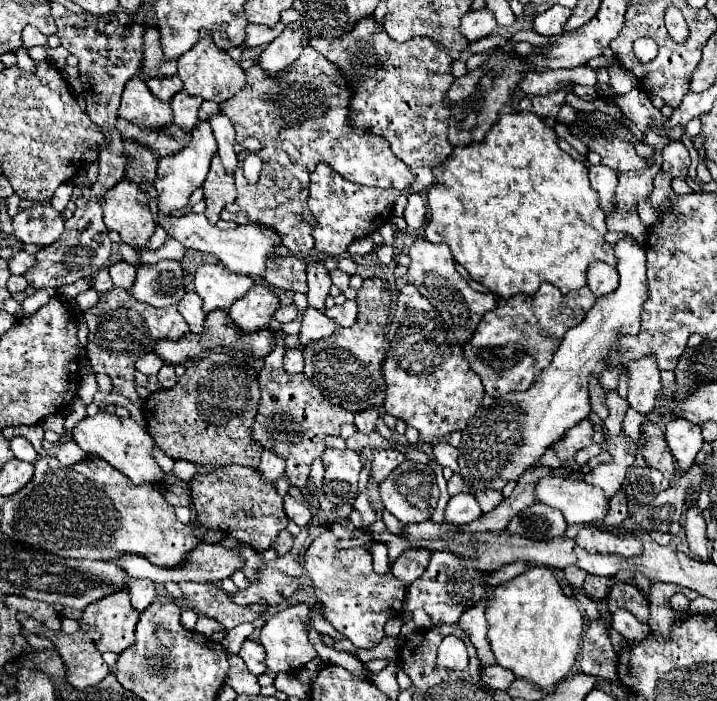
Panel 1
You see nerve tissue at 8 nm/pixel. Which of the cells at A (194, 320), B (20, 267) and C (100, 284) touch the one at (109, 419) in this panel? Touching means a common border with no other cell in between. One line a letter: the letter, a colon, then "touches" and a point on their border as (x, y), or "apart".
A: apart
B: apart
C: apart

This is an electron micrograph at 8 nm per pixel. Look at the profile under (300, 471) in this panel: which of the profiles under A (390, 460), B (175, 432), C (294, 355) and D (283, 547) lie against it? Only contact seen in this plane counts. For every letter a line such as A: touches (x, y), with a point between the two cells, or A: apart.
A: apart
B: touches (256, 413)
C: touches (286, 369)
D: apart

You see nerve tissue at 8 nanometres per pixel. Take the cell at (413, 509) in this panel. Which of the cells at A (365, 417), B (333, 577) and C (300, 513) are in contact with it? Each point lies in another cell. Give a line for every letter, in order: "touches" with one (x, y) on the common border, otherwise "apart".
A: apart
B: apart
C: apart

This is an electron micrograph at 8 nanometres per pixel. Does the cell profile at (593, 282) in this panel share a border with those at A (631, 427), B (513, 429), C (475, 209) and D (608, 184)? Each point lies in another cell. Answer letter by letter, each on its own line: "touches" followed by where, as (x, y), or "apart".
A: apart
B: touches (617, 285)
C: touches (595, 261)
D: apart

